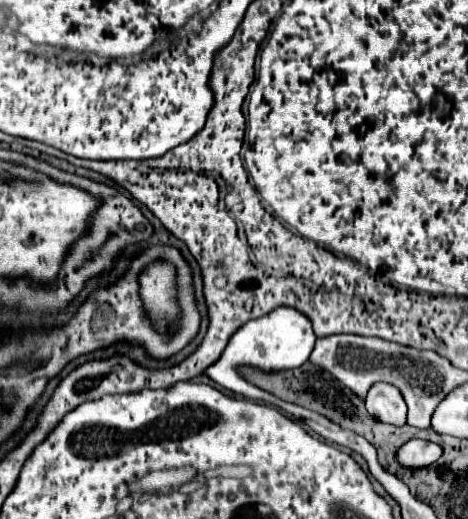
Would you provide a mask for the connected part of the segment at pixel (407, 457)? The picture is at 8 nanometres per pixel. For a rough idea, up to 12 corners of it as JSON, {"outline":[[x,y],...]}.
{"outline":[[409,440],[397,450],[397,462],[409,470],[431,466],[441,446]]}

